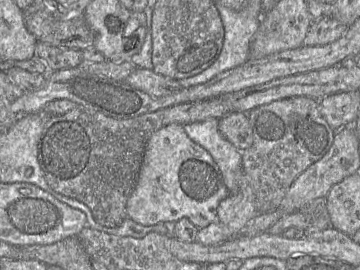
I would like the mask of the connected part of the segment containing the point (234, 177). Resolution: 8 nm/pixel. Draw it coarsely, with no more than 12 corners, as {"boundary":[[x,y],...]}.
{"boundary":[[219,119],[183,127],[212,156],[229,193],[236,194],[242,156],[220,133]]}

